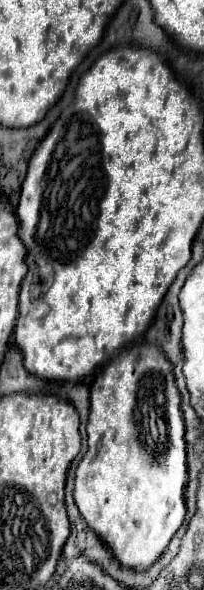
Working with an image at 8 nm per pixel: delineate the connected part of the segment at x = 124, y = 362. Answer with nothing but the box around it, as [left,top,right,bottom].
[74,343,188,571]

